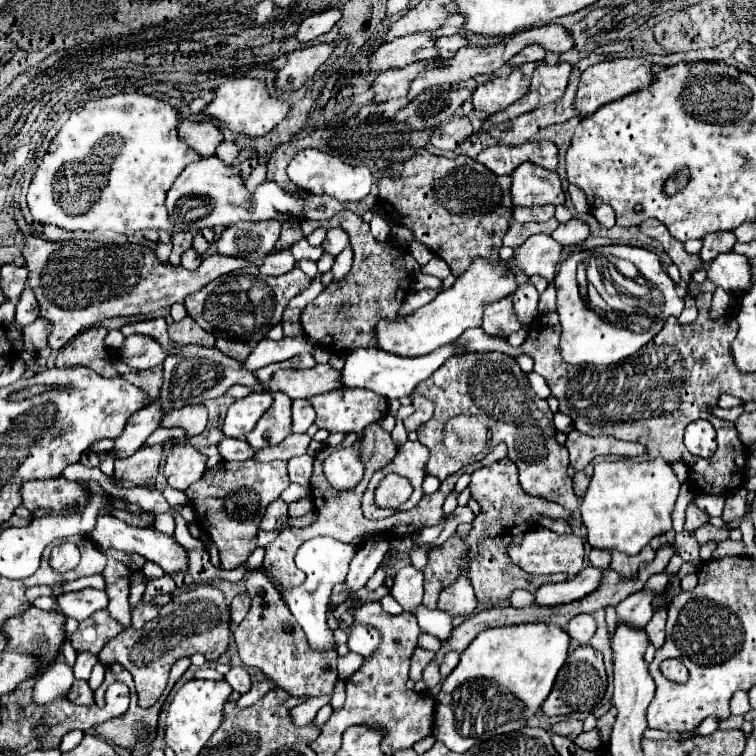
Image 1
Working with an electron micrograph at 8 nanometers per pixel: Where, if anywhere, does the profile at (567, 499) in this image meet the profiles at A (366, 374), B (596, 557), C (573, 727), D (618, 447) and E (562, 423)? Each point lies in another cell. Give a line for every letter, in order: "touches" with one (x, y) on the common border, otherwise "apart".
A: touches (439, 367)
B: apart
C: apart
D: touches (568, 456)
E: touches (553, 423)

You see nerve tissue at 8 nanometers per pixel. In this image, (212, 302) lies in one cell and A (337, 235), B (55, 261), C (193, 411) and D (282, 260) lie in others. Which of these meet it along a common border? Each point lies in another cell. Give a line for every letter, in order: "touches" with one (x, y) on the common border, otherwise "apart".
A: apart
B: touches (217, 278)
C: apart
D: touches (275, 276)

